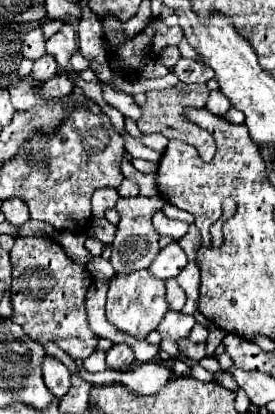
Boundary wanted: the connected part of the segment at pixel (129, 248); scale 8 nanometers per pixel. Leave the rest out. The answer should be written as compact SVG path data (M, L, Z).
M122 197L116 203L116 211L120 213L120 223L118 223L118 233L116 233L114 243L112 243L112 265L116 273L134 273L140 269L146 269L150 265L150 259L154 259L154 255L158 255L160 247L158 247L158 233L152 227L152 213L156 209L164 207L164 199L162 197Z

